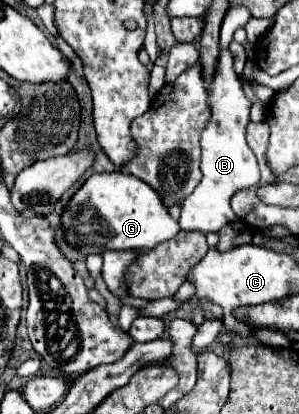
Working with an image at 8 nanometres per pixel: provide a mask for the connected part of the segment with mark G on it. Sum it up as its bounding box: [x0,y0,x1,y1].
[61,171,181,255]

